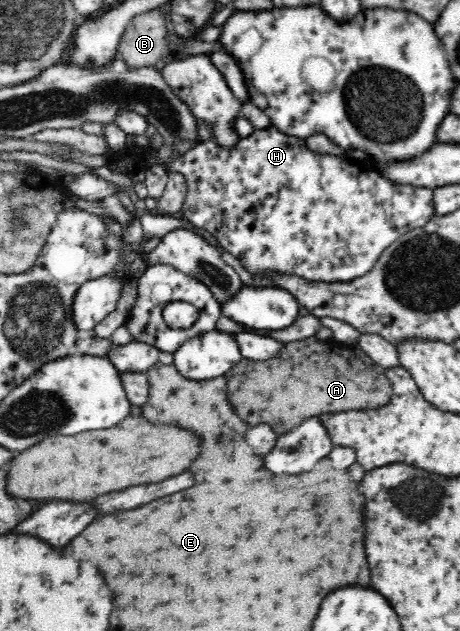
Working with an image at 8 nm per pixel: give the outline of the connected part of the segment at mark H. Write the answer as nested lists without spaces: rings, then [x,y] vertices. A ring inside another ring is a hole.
[[[270,125],[263,129],[255,129],[254,134],[250,134],[246,138],[240,138],[234,150],[226,150],[208,139],[198,142],[191,149],[175,158],[175,161],[170,164],[172,166],[167,168],[167,172],[180,172],[186,177],[186,198],[178,216],[188,220],[194,226],[212,233],[223,248],[238,258],[246,270],[255,277],[263,277],[265,270],[272,270],[294,274],[307,281],[335,283],[350,282],[368,274],[388,246],[398,238],[409,234],[411,230],[426,226],[435,215],[434,189],[388,179],[384,175],[380,175],[378,170],[366,166],[364,163],[342,160],[333,155],[312,152],[306,148],[304,141],[305,139],[302,138],[282,134]]]

